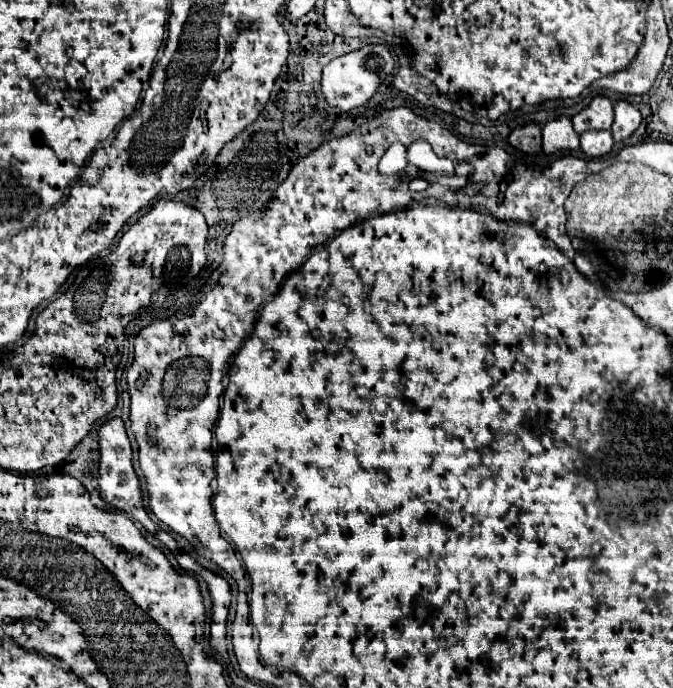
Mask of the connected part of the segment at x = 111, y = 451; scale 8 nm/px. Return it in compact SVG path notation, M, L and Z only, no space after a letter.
M113 417L109 419L101 429L99 429L99 453L101 453L101 459L99 459L99 495L101 499L115 511L123 511L127 513L131 519L139 521L151 535L159 537L163 543L171 543L171 535L167 531L163 531L161 527L157 527L145 507L143 507L143 495L141 495L141 485L139 485L139 477L133 469L133 463L131 463L131 443L129 443L129 437L127 437L127 431L125 431L125 425L119 417Z

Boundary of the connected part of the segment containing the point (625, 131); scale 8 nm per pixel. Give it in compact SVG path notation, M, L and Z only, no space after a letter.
M617 101L615 103L615 121L613 121L613 139L615 141L623 141L627 139L641 123L641 113L635 105L627 103L627 101Z

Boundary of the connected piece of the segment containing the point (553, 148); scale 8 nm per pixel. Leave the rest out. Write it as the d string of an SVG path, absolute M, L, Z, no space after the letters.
M561 115L553 121L547 121L543 127L543 151L547 155L559 151L575 151L579 149L579 135L575 133L571 119Z

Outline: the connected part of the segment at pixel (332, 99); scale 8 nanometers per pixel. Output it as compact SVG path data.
M363 45L357 51L333 59L323 69L321 89L331 107L337 107L341 111L351 111L363 107L377 93L383 79L393 73L393 69L395 69L395 59L385 45Z

